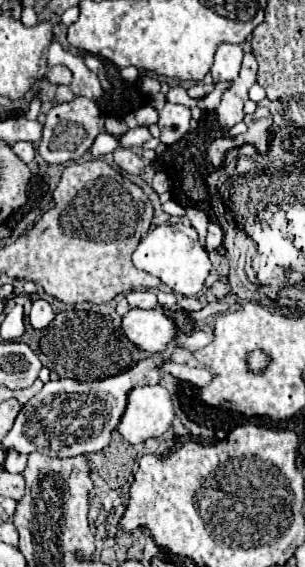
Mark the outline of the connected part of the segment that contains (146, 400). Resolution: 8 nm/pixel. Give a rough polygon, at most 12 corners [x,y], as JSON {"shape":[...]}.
{"shape":[[163,386],[135,388],[121,418],[131,444],[163,436],[175,420]]}

